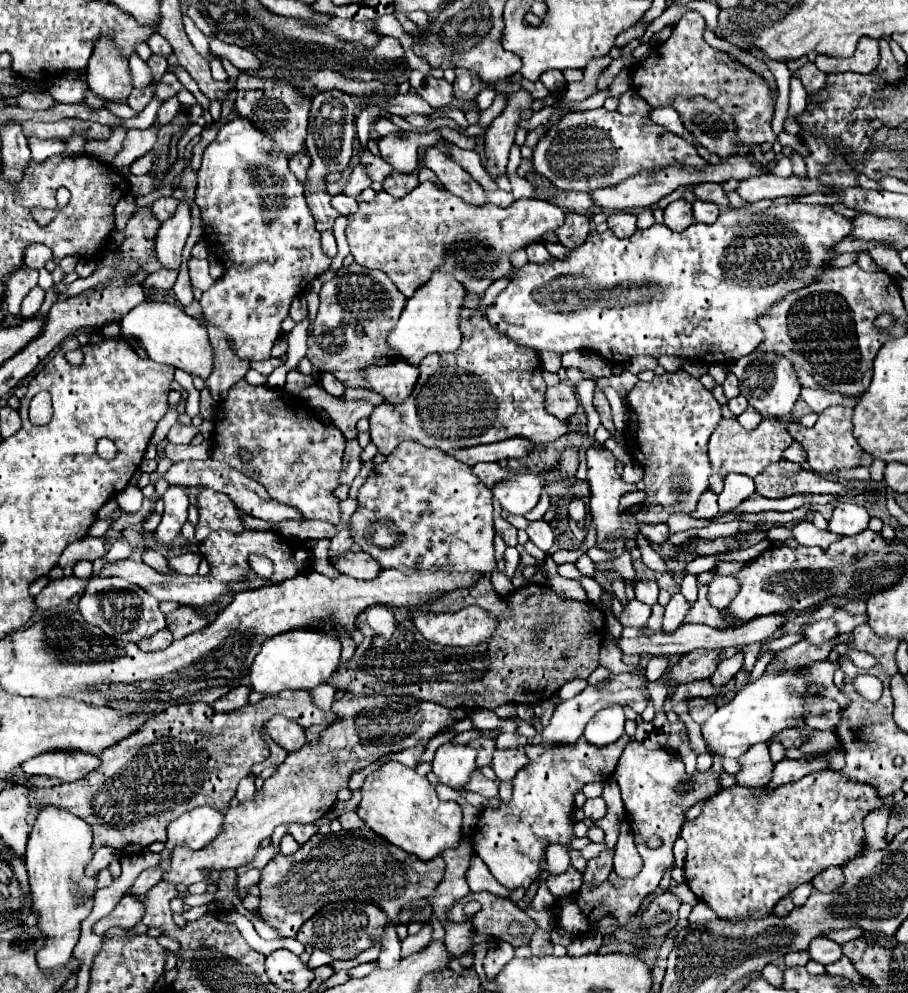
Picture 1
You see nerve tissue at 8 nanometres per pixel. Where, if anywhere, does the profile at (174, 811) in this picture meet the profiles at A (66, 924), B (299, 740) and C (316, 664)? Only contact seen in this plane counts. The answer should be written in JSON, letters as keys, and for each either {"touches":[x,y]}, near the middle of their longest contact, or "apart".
{"A":{"touches":[72,814]},"B":{"touches":[288,717]},"C":{"touches":[286,690]}}

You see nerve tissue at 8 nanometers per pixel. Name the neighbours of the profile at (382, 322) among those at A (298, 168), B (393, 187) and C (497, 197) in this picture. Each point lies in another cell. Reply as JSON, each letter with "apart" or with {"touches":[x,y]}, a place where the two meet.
{"A":"apart","B":"apart","C":"apart"}

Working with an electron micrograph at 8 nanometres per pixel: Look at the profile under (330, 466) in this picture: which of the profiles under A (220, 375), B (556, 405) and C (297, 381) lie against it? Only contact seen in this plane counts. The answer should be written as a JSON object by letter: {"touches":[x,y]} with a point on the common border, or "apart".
{"A":{"touches":[229,388]},"B":"apart","C":{"touches":[290,393]}}

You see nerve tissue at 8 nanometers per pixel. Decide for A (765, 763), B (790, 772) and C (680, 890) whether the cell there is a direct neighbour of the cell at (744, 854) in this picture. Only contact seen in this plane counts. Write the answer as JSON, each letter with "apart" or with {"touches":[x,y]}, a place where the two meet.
{"A":{"touches":[750,787]},"B":{"touches":[795,780]},"C":{"touches":[691,890]}}

